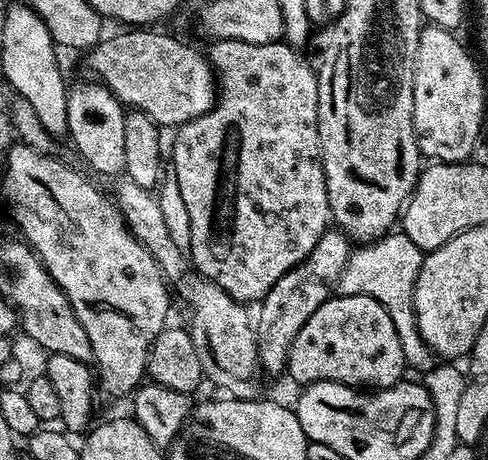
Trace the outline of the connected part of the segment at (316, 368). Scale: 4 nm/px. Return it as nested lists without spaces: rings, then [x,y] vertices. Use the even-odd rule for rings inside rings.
[[[333,295],[310,314],[306,326],[298,330],[290,346],[286,372],[300,386],[333,380],[361,390],[379,390],[401,383],[403,376],[400,375],[406,372],[406,365],[398,330],[394,330],[394,322],[381,304],[369,296]]]

